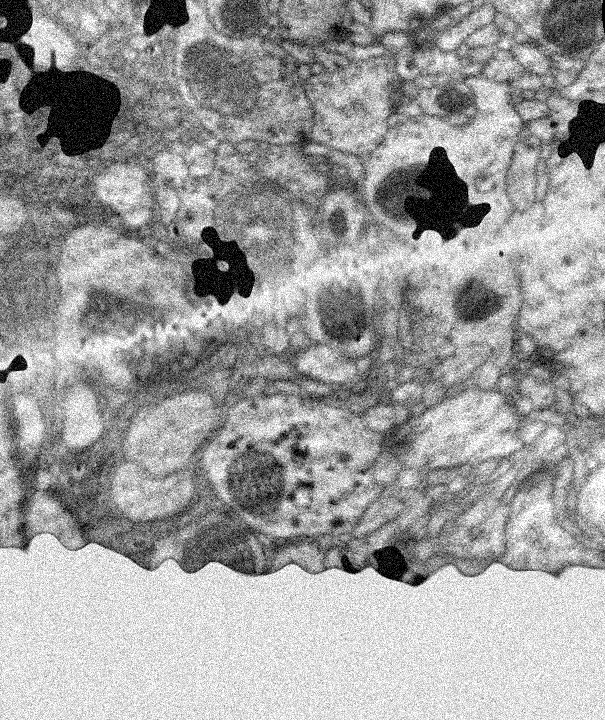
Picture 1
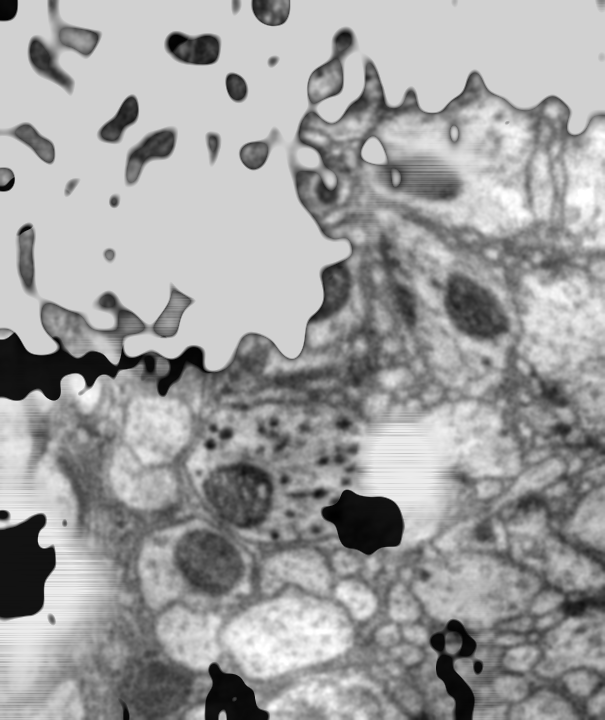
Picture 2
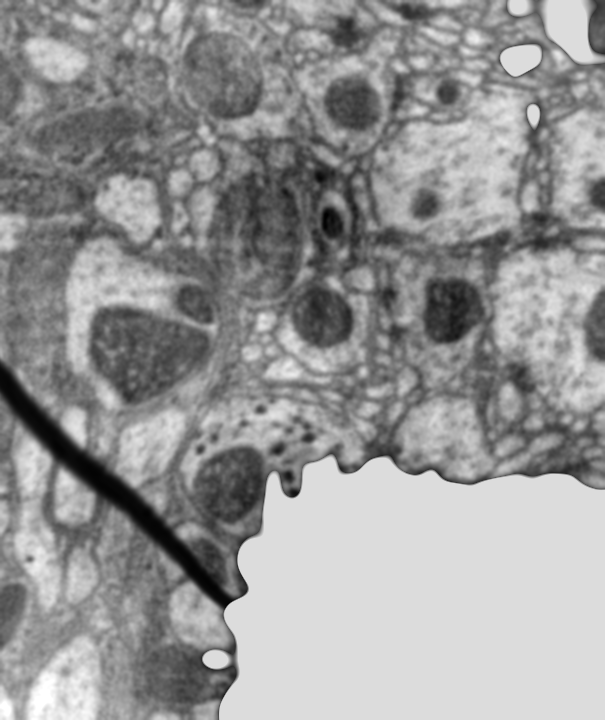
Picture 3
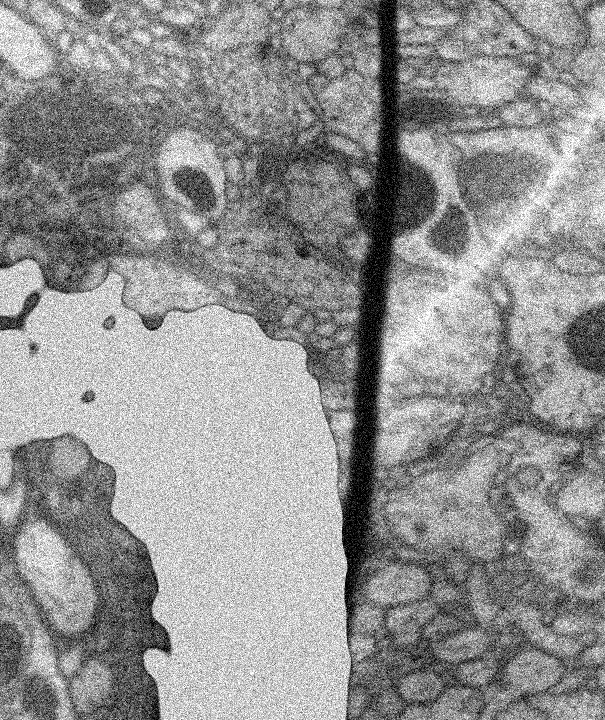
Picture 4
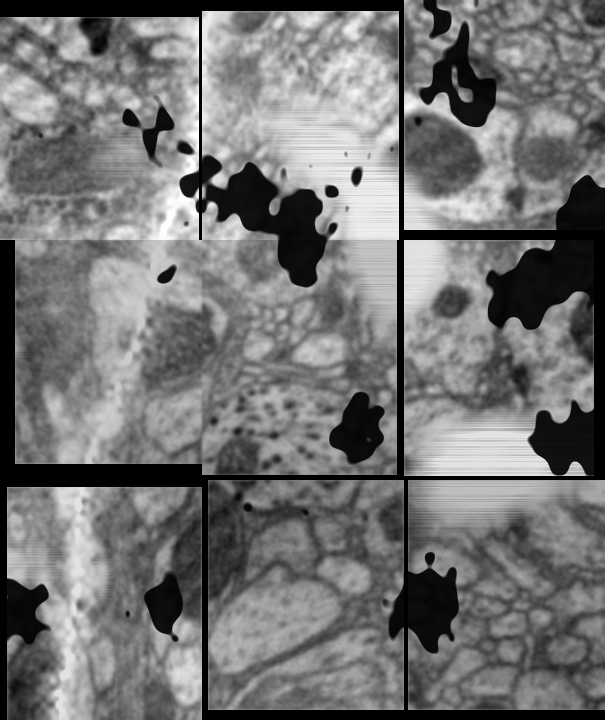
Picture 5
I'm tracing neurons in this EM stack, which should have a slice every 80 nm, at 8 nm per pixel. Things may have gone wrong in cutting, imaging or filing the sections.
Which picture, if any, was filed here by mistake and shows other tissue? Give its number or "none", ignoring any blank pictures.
none

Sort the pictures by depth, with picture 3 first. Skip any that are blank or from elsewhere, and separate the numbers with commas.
3, 2, 1, 5, 4

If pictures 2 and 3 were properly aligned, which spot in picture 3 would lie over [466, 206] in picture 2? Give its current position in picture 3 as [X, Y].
[457, 221]

